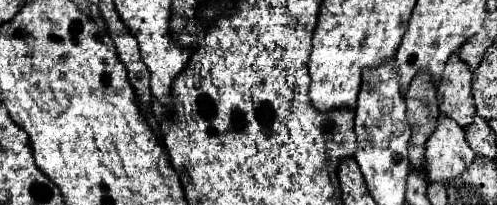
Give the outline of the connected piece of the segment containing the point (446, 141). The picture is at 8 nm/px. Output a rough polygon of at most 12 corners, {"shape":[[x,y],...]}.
{"shape":[[440,117],[426,141],[424,173],[446,183],[476,153],[464,129]]}

